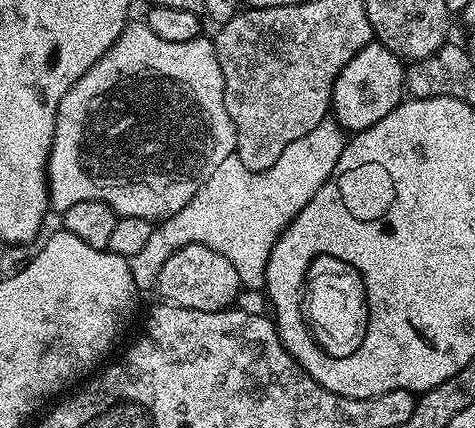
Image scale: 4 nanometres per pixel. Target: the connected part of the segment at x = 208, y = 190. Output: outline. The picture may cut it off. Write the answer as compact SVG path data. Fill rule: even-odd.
M327 117L319 125L315 125L311 133L287 145L279 161L275 161L275 165L271 165L271 169L266 171L249 171L247 165L243 165L243 161L237 158L236 154L229 155L227 161L223 161L223 165L219 165L219 169L215 169L215 173L207 177L207 181L197 190L195 197L191 197L191 201L187 201L187 205L179 209L179 213L154 226L147 245L143 245L143 249L139 249L139 253L135 253L135 257L129 260L131 277L138 292L145 293L148 287L150 290L157 282L159 269L163 269L163 261L167 261L167 257L171 257L187 245L205 245L207 249L215 249L215 253L221 253L223 257L227 257L227 261L231 261L231 265L235 265L235 273L239 273L246 288L264 288L265 270L271 257L271 249L292 219L303 210L307 201L311 201L311 197L315 197L315 193L319 193L327 177L331 177L346 142L347 135L340 124Z

